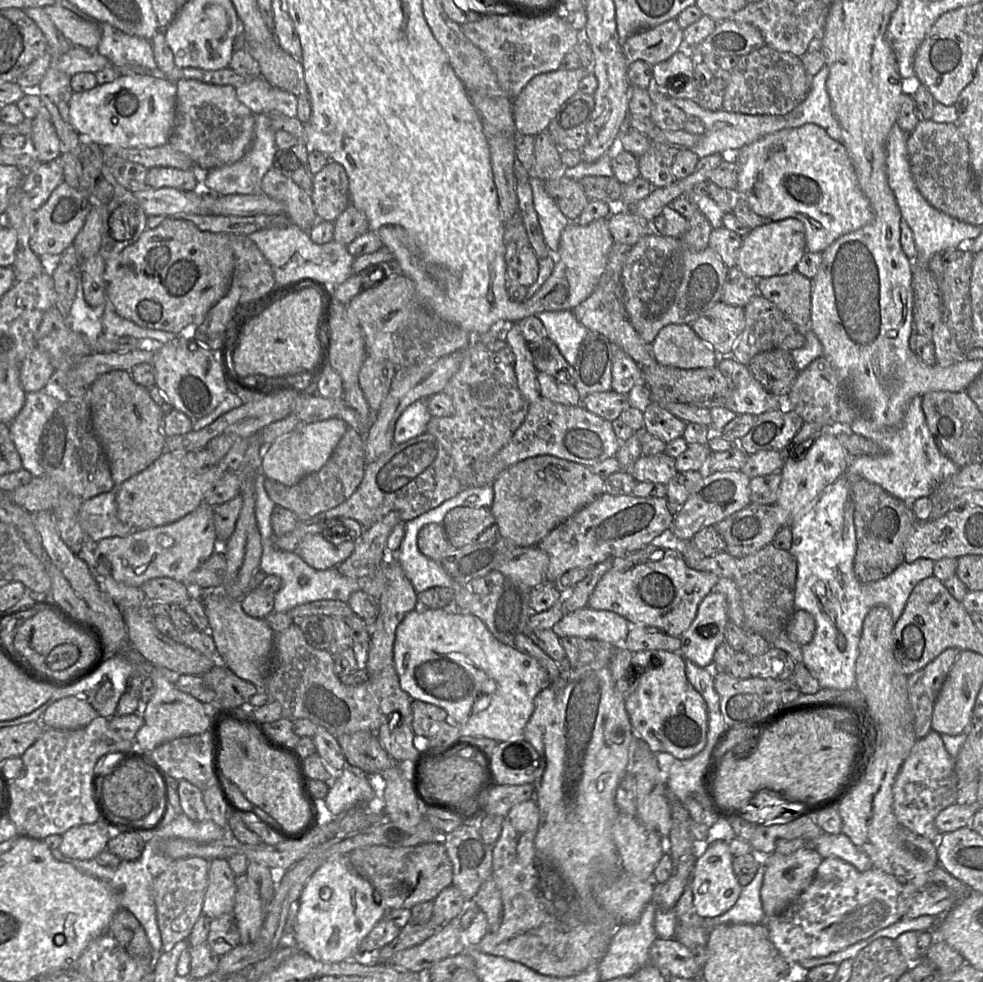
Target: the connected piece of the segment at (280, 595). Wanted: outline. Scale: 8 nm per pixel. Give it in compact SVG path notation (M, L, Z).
M273 539L263 543L263 551L259 570L268 575L281 578L281 588L273 595L273 612L287 613L292 608L314 601L333 600L348 602L350 596L363 589L364 579L354 579L343 576L337 568L316 570L308 565L297 553L279 550L274 545Z

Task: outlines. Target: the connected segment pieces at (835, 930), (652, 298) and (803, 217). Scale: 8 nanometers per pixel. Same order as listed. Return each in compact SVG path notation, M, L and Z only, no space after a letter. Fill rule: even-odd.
M829 857L823 859L817 868L812 883L781 914L765 917L763 924L779 953L794 966L806 959L825 957L841 951L896 923L904 918L919 892L914 886L904 886L892 875L875 867L861 872L837 857Z
M650 231L630 247L621 272L624 306L631 325L648 345L651 345L658 332L668 324L691 325L721 300L728 270L729 268L711 247L694 251L679 238L662 236Z
M807 123L768 134L740 148L735 162L739 167L736 196L742 197L767 221L800 220L805 226L807 251L822 253L836 239L858 230L874 218L873 208L859 186L847 148L816 124Z

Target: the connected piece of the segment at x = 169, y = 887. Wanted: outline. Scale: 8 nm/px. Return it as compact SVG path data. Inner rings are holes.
M200 857L182 858L153 881L153 898L156 905L157 923L164 950L177 942L187 940L192 928L202 914L205 891L208 885L209 861Z

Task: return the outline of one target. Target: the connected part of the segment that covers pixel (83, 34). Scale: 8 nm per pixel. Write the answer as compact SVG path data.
M59 6L43 7L56 29L74 46L81 46L88 50L96 50L100 41L99 28L77 14Z

